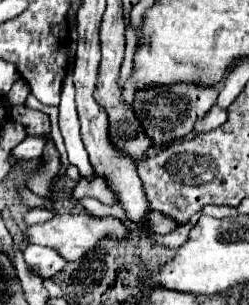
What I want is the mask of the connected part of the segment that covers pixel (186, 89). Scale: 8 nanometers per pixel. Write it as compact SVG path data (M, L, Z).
M177 82L171 86L153 86L153 88L145 88L143 92L139 90L135 94L133 112L141 122L145 134L153 140L151 148L159 148L165 142L173 142L191 134L195 124L201 118L205 118L209 108L217 102L217 94L219 94L217 86L199 86L191 82Z

